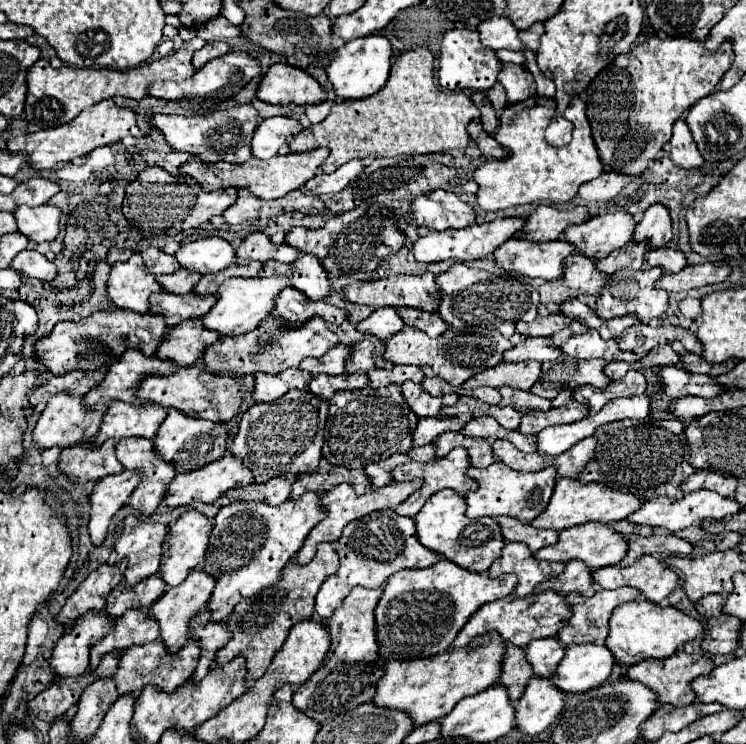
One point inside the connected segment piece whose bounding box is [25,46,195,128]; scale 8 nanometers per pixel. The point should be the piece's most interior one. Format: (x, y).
(57, 96)

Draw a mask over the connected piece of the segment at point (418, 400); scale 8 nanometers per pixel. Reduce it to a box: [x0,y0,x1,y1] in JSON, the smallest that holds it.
[401,382,443,418]

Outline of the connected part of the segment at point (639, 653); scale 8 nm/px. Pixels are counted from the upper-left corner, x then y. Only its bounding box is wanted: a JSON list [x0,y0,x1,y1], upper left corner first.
[605,600,705,666]

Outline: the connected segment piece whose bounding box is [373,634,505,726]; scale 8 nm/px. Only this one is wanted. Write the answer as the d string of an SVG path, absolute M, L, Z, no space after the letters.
M485 634L477 642L475 648L463 650L447 650L445 654L437 654L433 658L409 658L409 660L389 660L385 662L385 676L377 684L377 694L373 702L385 708L397 708L407 712L417 726L427 724L431 720L441 720L445 714L453 710L453 706L465 698L479 694L493 682L497 682L497 674L501 674L501 654L505 654L505 642L501 642L501 634Z

